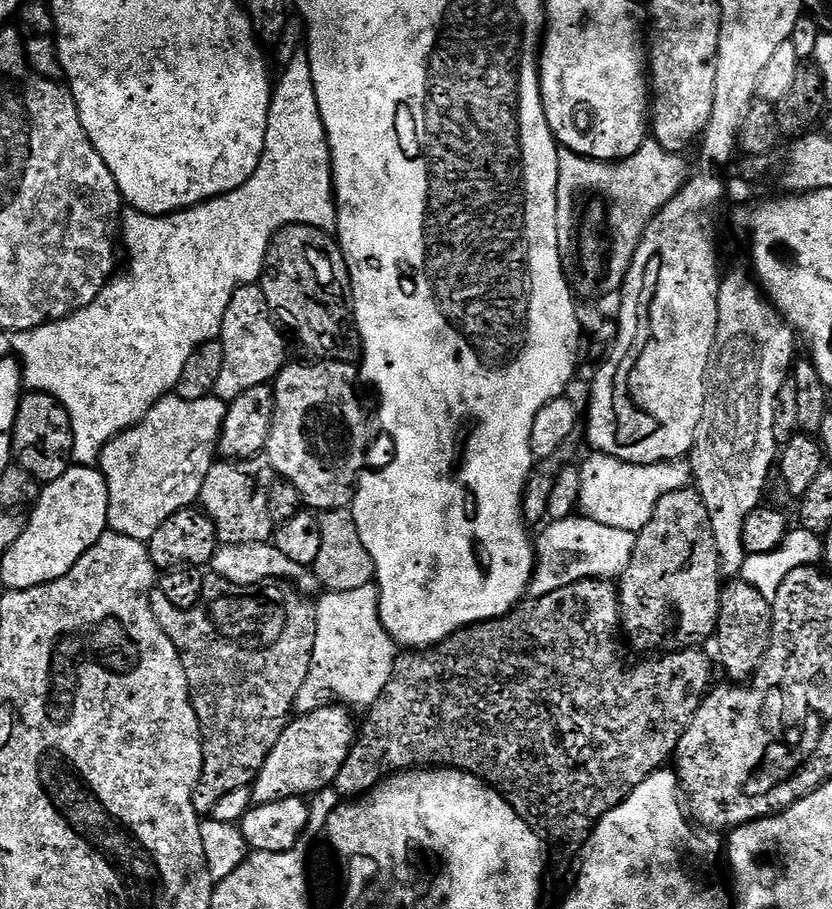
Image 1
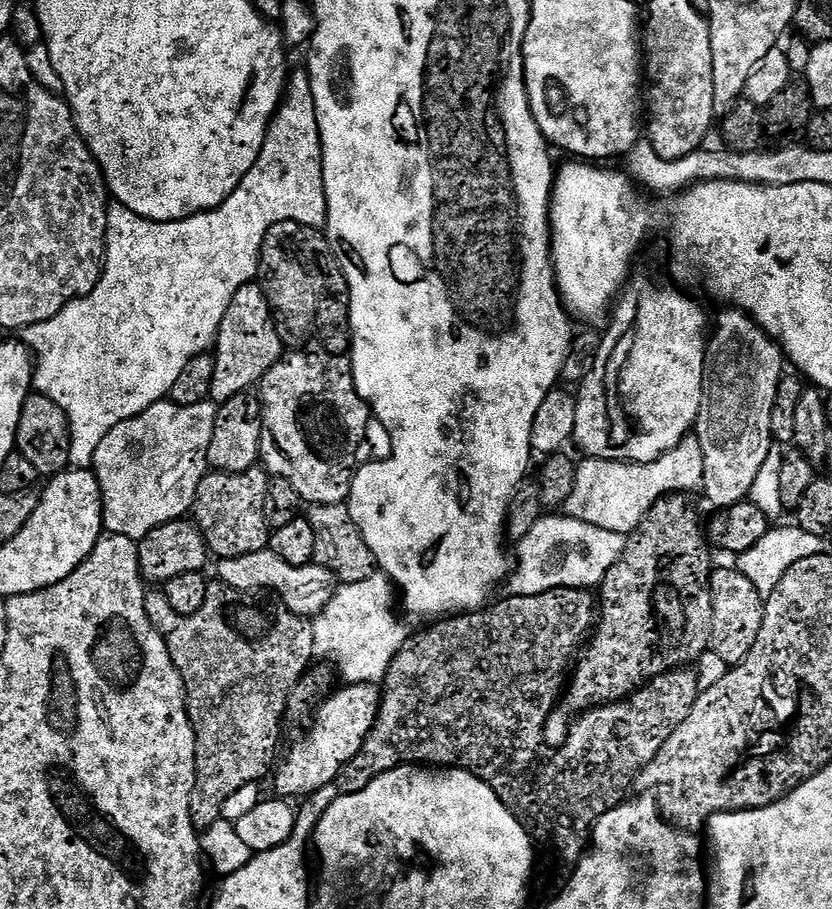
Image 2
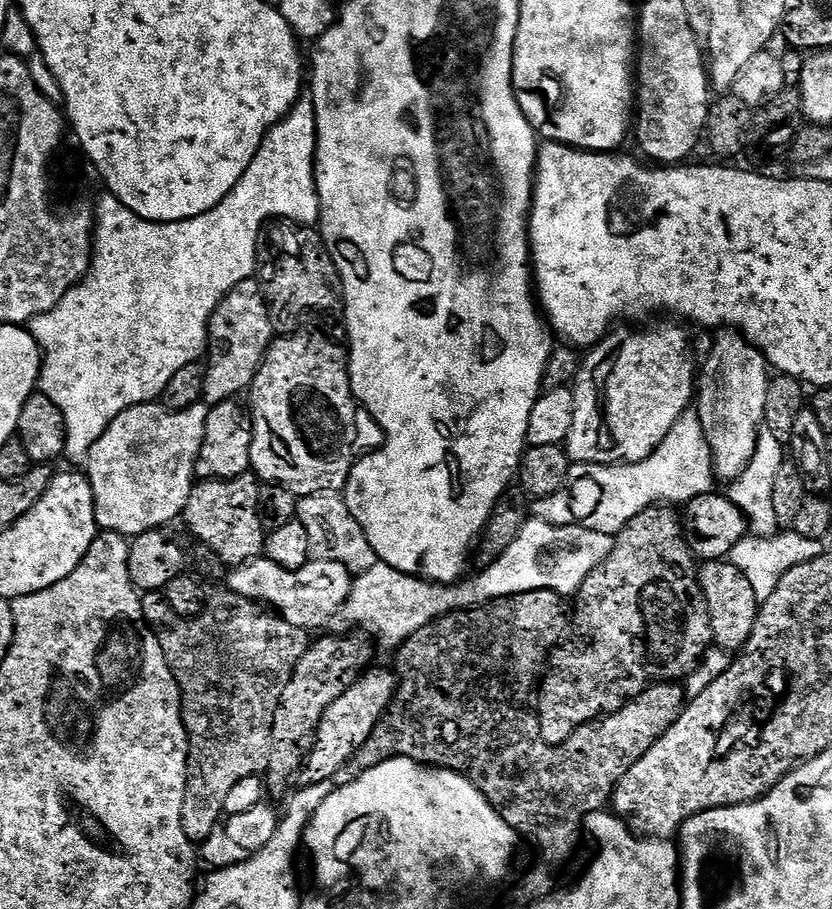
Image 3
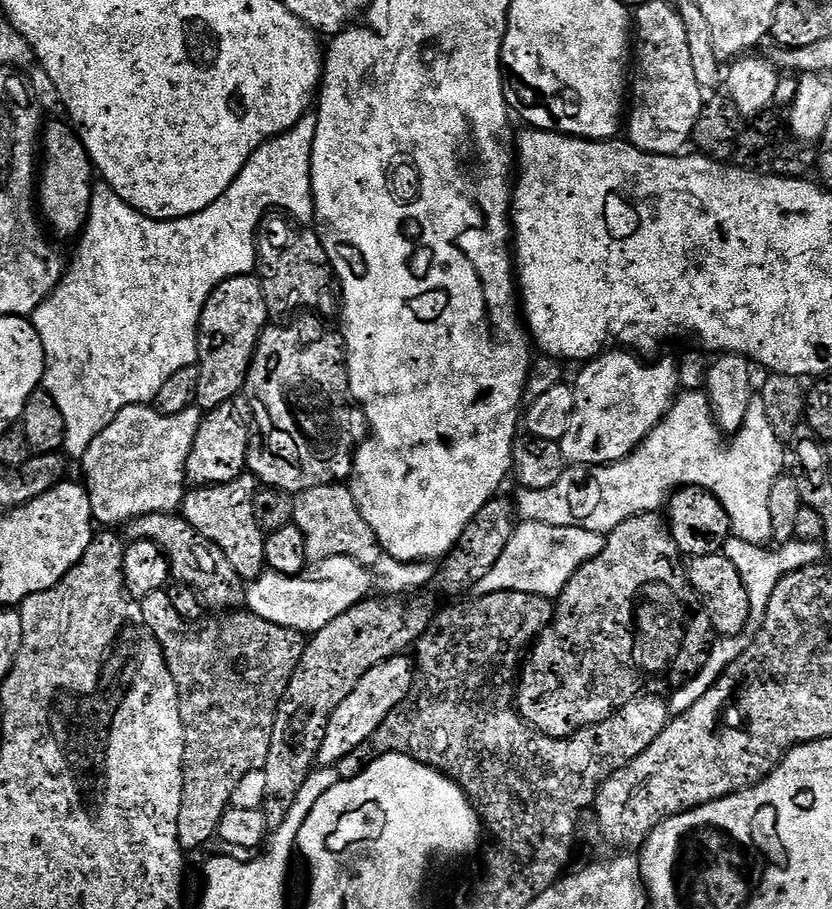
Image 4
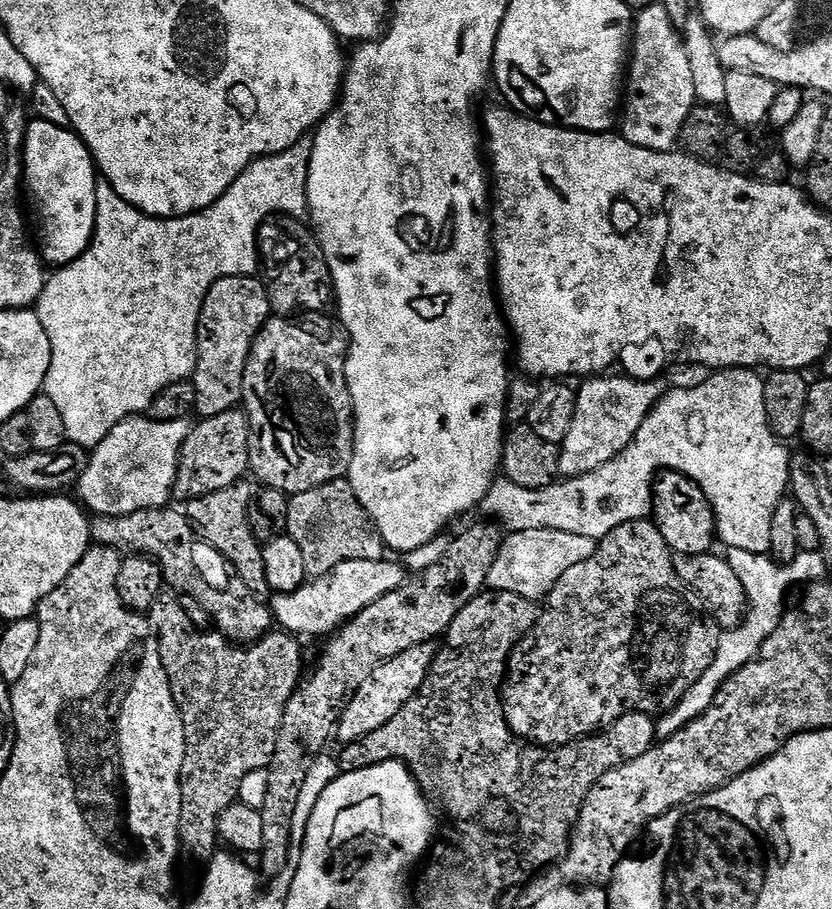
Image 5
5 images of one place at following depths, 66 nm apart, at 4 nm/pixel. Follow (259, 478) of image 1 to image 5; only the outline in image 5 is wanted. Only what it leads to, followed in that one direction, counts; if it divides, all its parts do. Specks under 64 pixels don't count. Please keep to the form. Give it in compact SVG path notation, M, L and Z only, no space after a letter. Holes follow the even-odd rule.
M241 482L226 490L218 490L214 494L194 498L187 501L186 520L189 525L192 523L193 530L191 529L191 531L201 541L216 548L225 557L234 569L235 575L239 576L242 582L249 587L253 595L264 598L270 592L266 582L266 562L262 562L264 550L261 541L257 540L250 530L250 522L248 521L248 507L253 495L253 485Z

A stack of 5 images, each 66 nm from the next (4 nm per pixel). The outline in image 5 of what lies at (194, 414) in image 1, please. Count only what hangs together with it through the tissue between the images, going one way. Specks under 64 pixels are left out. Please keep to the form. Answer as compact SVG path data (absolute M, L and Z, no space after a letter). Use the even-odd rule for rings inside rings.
M141 414L123 420L97 448L91 449L90 459L78 485L78 500L89 513L96 516L134 516L148 508L165 507L173 499L172 487L180 469L180 452L190 431L188 420L158 422Z

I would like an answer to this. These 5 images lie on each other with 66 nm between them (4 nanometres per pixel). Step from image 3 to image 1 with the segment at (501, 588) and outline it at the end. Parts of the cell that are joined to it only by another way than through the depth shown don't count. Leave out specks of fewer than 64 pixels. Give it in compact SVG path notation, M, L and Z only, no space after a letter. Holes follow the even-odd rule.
M583 514L553 520L545 523L540 530L540 537L534 540L536 566L532 570L530 585L533 597L549 596L562 590L562 586L570 586L579 580L619 578L630 564L636 545L636 533L614 530L614 526L602 526L602 522L594 522ZM367 584L358 590L325 591L323 595L320 604L318 600L315 605L316 637L312 661L306 682L302 682L302 690L296 695L295 711L300 714L312 712L330 702L367 710L388 680L389 667L394 666L398 655L392 635L380 621L379 593L372 584Z

